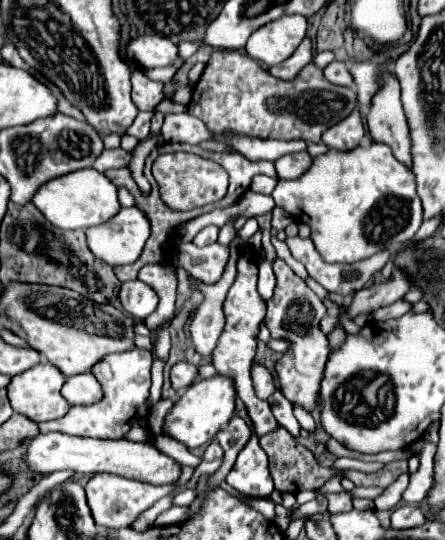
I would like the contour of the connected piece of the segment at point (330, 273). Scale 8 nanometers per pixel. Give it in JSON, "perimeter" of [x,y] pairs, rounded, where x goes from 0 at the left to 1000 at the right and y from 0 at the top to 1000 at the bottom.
{"perimeter":[[[643,441],[643,452],[665,481],[674,481],[697,515],[706,515],[719,530],[728,530],[737,541],[755,544],[800,544],[809,533],[836,522],[840,504],[849,504],[876,478],[876,467],[863,463],[845,474],[831,474],[800,489],[733,489],[719,470],[710,467],[697,441]]]}

